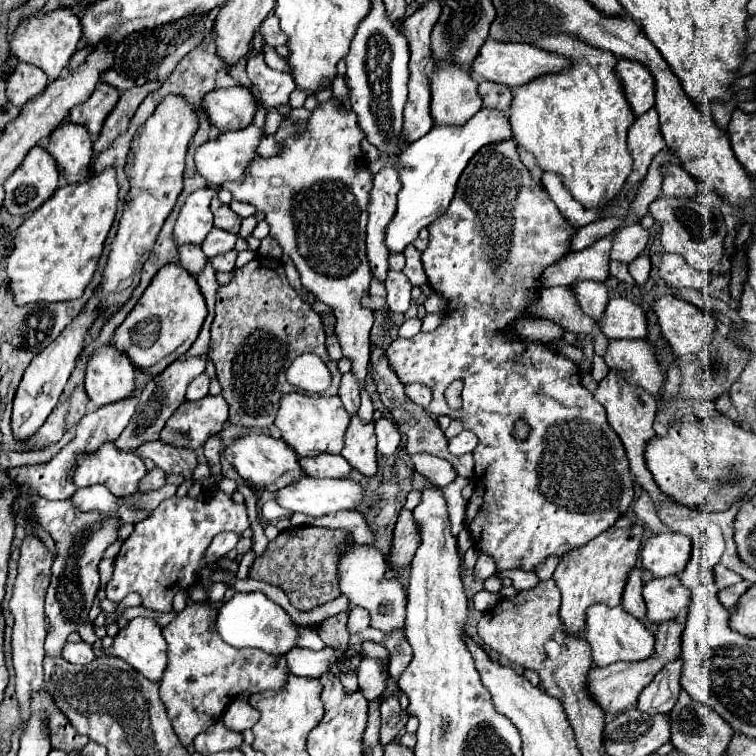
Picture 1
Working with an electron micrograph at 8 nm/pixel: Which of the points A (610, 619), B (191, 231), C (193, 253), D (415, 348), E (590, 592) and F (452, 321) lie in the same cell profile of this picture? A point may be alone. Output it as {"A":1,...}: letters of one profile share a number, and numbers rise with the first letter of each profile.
{"A":1,"B":2,"C":3,"D":4,"E":5,"F":4}

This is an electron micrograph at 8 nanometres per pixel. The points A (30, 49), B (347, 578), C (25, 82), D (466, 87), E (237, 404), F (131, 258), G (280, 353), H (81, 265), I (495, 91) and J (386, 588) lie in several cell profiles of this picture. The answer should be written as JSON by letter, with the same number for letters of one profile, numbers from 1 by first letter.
{"A":1,"B":2,"C":3,"D":4,"E":5,"F":6,"G":5,"H":7,"I":8,"J":2}

